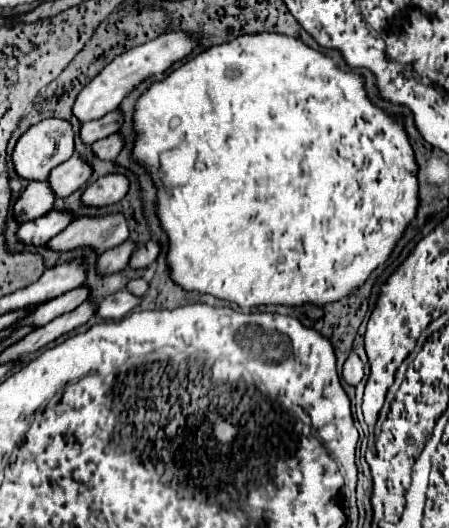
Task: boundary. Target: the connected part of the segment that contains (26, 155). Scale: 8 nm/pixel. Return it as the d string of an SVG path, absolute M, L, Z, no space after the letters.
M46 118L38 124L34 124L22 138L18 140L12 160L16 172L26 180L46 180L50 170L58 164L66 162L74 154L74 130L68 120L62 118Z

